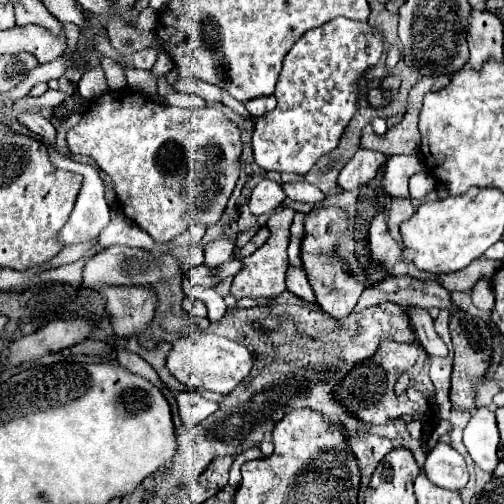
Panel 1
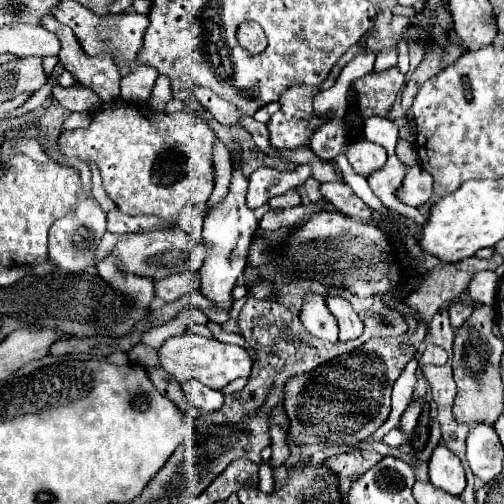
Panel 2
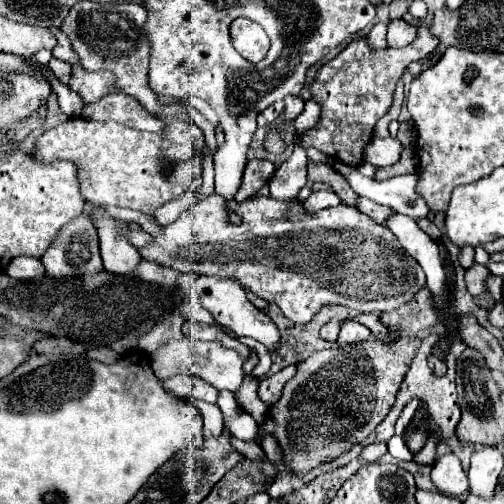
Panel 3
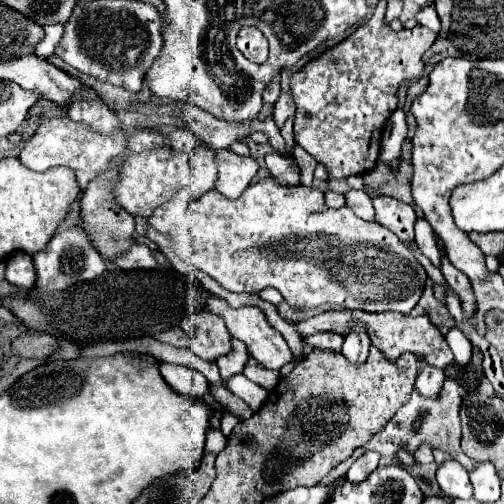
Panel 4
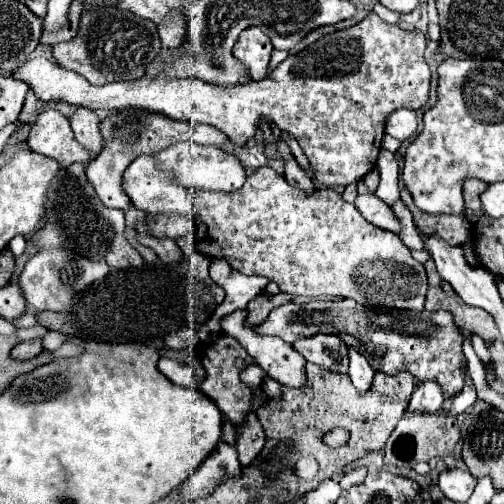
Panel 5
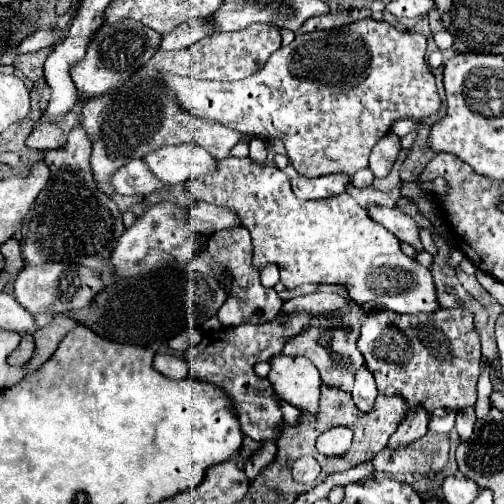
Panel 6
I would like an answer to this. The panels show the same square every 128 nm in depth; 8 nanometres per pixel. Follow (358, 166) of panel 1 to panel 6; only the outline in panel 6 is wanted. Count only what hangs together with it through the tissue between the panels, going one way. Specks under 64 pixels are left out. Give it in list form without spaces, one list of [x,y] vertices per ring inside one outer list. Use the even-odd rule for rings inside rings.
[[[404,118],[404,120],[396,120],[394,124],[392,124],[392,134],[396,134],[398,138],[402,138],[402,136],[406,136],[406,134],[410,134],[412,130],[416,130],[416,126],[418,126],[418,120],[414,120],[414,118]]]

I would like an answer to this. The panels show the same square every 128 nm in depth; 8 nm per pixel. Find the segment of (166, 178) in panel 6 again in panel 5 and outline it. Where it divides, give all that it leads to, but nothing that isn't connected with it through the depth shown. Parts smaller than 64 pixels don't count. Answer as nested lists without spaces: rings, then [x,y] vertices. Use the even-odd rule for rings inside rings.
[[[180,142],[164,152],[156,154],[156,160],[160,168],[166,172],[172,172],[174,178],[184,184],[186,188],[198,188],[198,190],[210,190],[210,192],[236,192],[248,178],[246,166],[230,152],[224,152],[218,146],[202,146],[196,142]]]

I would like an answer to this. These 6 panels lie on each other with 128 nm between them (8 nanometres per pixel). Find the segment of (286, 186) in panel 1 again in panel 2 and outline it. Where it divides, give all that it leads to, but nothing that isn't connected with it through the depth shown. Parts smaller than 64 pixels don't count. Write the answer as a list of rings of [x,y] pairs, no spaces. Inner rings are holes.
[[[328,182],[328,184],[320,184],[320,194],[324,200],[332,202],[334,208],[350,218],[360,218],[360,220],[368,220],[372,218],[374,210],[368,208],[348,184],[340,184],[340,182]]]

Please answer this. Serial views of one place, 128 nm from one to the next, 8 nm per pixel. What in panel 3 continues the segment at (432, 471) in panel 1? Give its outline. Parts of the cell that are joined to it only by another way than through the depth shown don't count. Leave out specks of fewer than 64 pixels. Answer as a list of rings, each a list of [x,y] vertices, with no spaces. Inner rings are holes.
[[[454,454],[440,456],[432,466],[432,482],[434,486],[452,496],[462,496],[468,492],[468,478],[460,466],[460,460]]]

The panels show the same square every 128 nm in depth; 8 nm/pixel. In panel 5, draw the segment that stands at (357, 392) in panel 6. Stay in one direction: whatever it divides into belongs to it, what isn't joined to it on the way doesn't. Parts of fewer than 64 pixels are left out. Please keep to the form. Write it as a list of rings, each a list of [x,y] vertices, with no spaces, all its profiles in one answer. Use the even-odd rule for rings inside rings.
[[[348,346],[348,360],[350,360],[348,376],[352,378],[352,384],[356,386],[356,390],[364,392],[372,384],[374,370],[368,364],[368,360],[364,360],[364,354],[360,354],[354,346]]]

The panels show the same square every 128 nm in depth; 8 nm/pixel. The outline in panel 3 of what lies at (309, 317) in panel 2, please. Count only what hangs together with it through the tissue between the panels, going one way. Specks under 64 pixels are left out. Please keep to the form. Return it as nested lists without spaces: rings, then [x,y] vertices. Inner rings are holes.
[[[330,320],[328,324],[324,324],[322,328],[320,328],[320,336],[324,338],[324,340],[328,340],[328,342],[336,342],[336,338],[338,338],[338,330],[340,330],[340,320]]]

